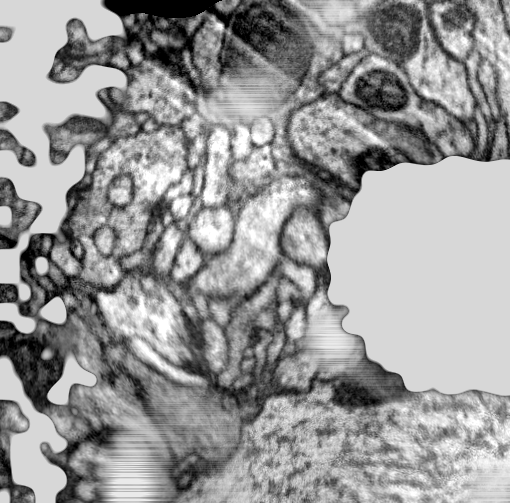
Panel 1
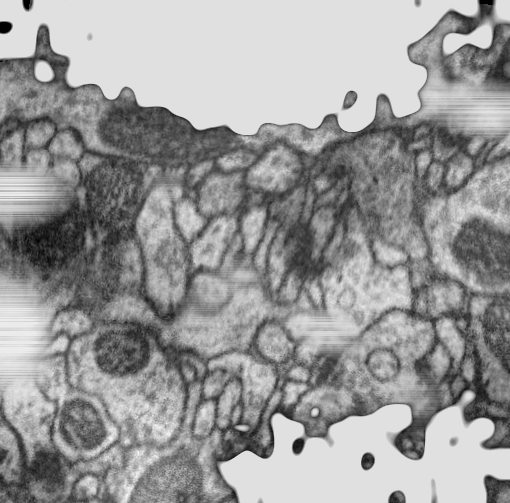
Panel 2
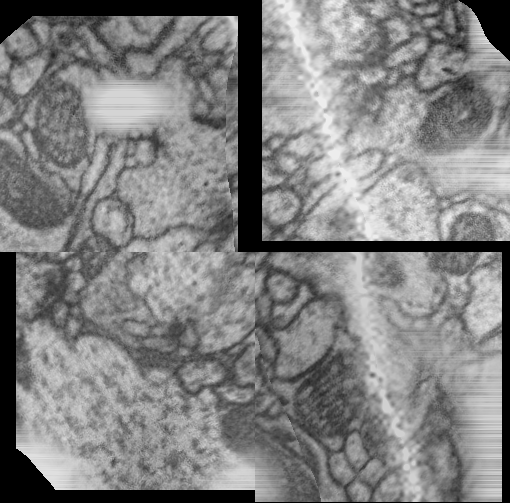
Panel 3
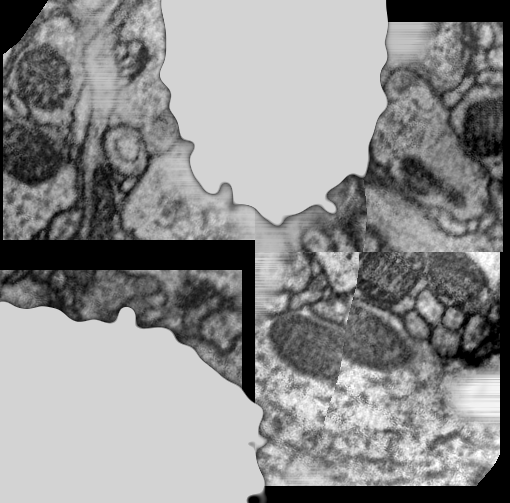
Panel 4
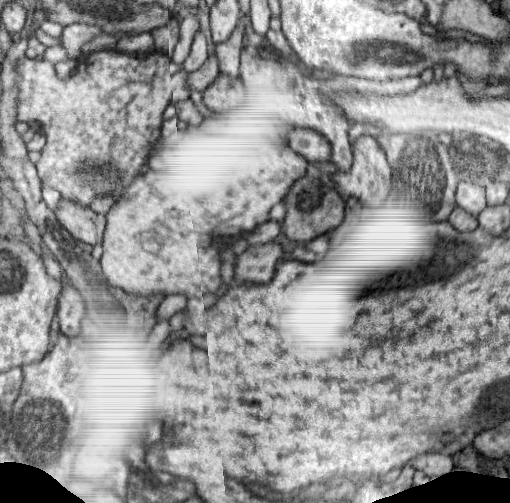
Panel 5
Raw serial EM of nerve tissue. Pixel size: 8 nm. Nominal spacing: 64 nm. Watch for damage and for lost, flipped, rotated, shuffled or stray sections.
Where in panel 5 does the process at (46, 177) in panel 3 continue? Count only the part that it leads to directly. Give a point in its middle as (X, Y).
(3, 299)

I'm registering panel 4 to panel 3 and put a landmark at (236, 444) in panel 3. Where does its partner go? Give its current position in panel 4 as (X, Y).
(286, 358)

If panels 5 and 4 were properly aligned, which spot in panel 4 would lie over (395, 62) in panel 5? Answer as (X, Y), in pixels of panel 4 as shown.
(449, 201)

